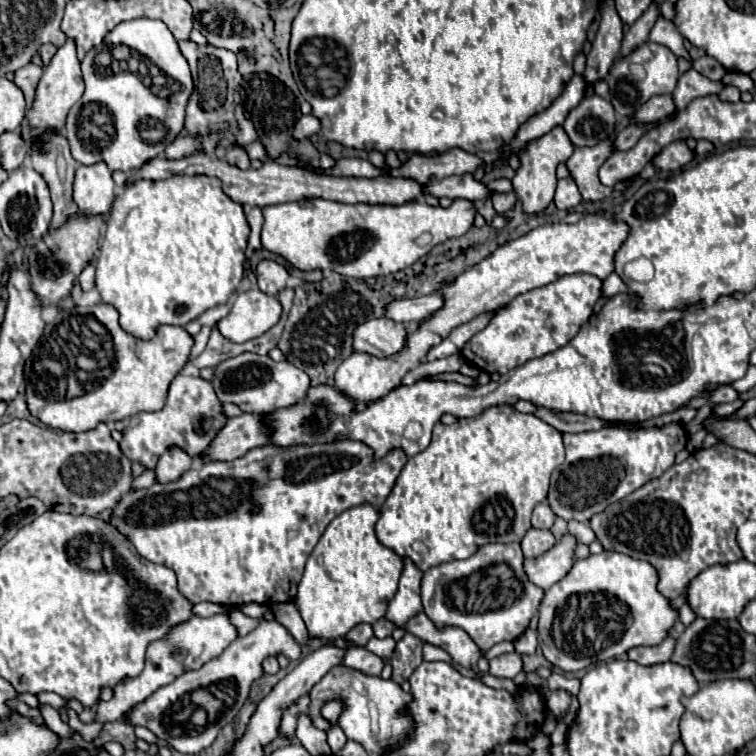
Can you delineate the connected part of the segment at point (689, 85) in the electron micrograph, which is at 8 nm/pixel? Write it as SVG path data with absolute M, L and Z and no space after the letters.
M690 69L684 75L680 75L678 85L674 89L674 103L678 109L684 109L690 101L704 97L704 95L716 95L724 89L724 85L720 81L710 81L706 77L702 77L698 71Z

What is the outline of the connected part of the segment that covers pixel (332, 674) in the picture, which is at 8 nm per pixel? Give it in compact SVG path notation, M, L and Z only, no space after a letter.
M334 667L328 671L328 675L316 683L310 691L312 703L312 717L314 725L318 729L328 729L326 719L320 715L322 703L330 699L344 699L346 711L340 715L338 725L344 729L348 739L354 739L366 747L368 753L380 755L388 747L398 745L404 741L408 729L410 729L410 717L406 715L406 703L410 703L410 693L404 693L398 683L392 679L382 679L382 677L368 677L358 671L352 671L348 667Z

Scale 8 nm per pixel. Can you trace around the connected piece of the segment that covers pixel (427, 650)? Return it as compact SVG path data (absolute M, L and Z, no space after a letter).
M424 645L424 659L426 661L444 661L444 663L452 663L452 657L442 651L440 647L434 647L434 645Z

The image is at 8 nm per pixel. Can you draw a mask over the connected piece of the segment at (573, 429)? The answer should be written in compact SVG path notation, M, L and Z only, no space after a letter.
M516 401L512 405L516 411L520 413L532 413L538 419L546 421L548 425L552 425L554 429L558 429L560 433L582 433L582 431L596 431L602 427L618 427L618 429L628 429L628 431L638 431L640 427L636 427L634 423L618 423L618 421L604 421L598 417L586 417L580 413L556 413L550 411L546 407L538 407L530 401Z

